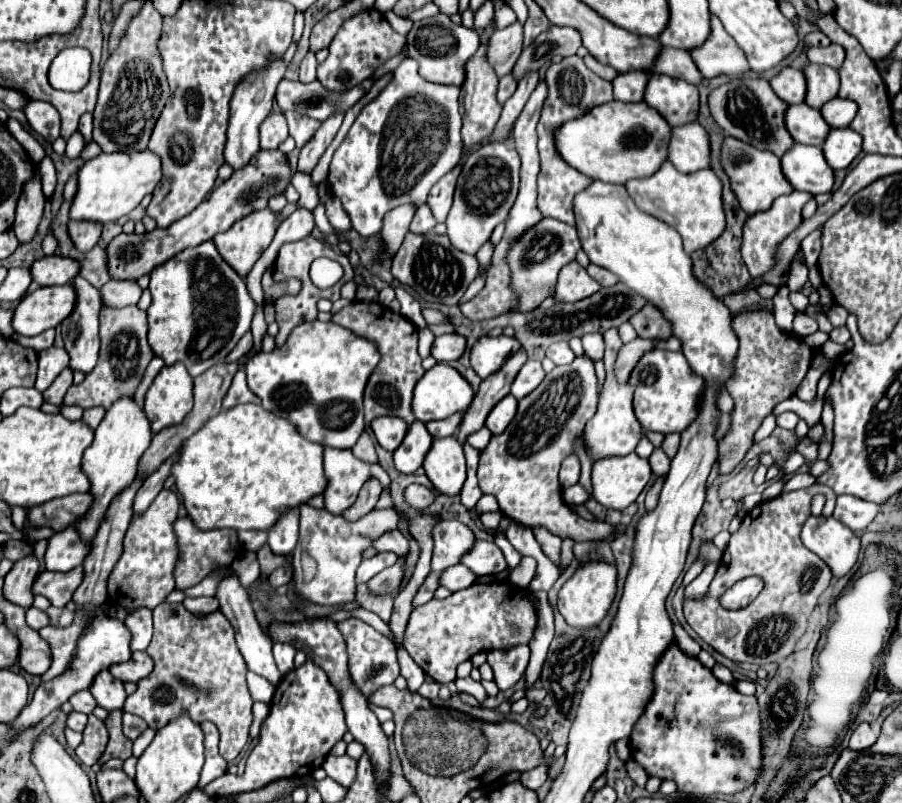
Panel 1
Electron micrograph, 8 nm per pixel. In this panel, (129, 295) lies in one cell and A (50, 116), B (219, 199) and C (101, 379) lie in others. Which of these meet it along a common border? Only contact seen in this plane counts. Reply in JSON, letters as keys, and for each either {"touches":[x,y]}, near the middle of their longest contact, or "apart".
{"A":"apart","B":{"touches":[124,277]},"C":{"touches":[117,306]}}

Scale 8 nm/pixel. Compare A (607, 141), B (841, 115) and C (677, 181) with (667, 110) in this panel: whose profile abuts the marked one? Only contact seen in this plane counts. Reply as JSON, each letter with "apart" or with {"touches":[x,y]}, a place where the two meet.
{"A":{"touches":[657,111]},"B":"apart","C":"apart"}

